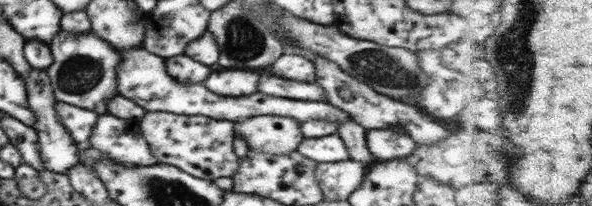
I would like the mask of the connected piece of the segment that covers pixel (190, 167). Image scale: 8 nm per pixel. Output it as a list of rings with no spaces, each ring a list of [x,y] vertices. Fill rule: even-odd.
[[[147,111],[138,121],[151,153],[157,162],[177,166],[195,178],[215,181],[217,178],[231,178],[237,171],[240,158],[233,151],[235,123],[217,120],[201,115],[184,115],[161,111]]]

